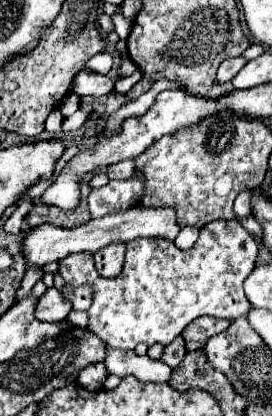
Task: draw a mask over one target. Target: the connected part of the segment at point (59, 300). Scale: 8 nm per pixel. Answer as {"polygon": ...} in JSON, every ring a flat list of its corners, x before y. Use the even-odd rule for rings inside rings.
{"polygon":[[50,287,36,305,36,319,40,321,48,321,48,323,56,323,68,317,68,313,72,311,70,301,54,287]]}

